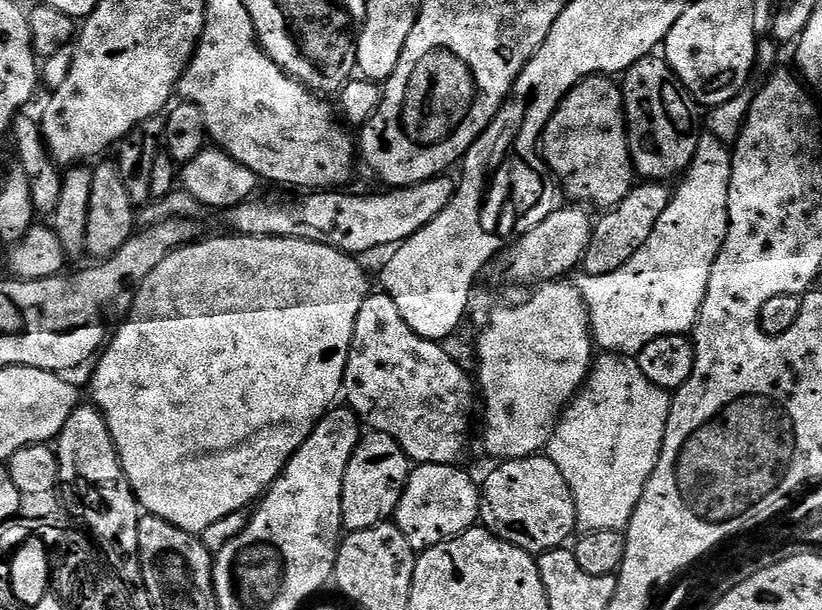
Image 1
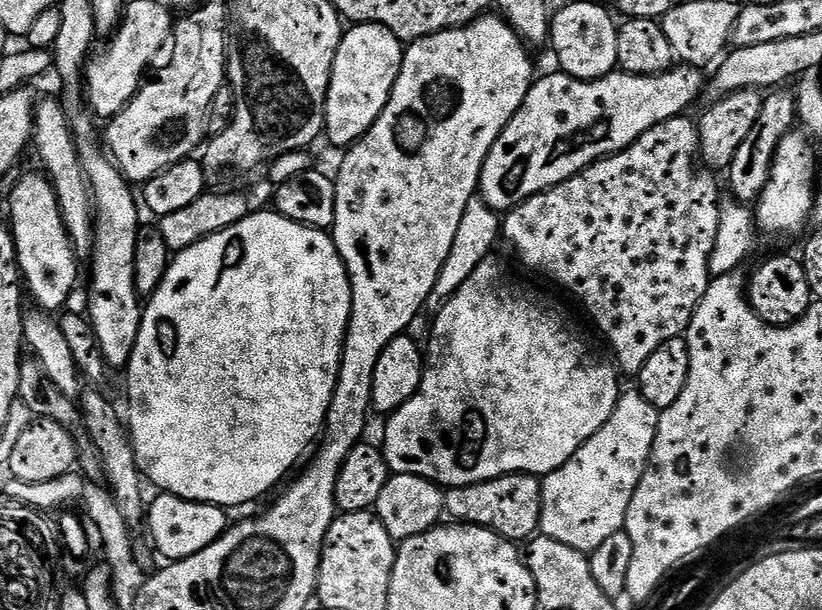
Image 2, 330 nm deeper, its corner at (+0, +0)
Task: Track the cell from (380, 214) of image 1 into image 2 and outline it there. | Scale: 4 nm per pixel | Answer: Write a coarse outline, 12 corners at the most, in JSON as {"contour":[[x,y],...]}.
{"contour":[[699,68],[539,77],[482,166],[507,214],[685,115]]}

